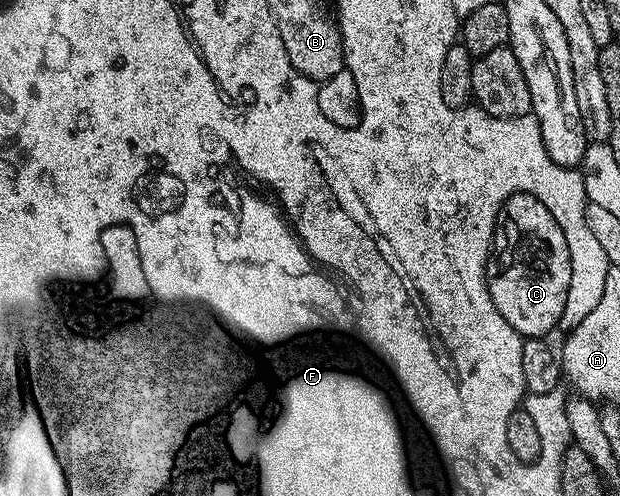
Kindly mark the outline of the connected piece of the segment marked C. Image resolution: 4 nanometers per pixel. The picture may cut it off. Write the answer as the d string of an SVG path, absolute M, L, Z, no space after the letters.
M512 194L501 206L501 214L497 217L493 250L495 265L489 278L489 291L503 320L507 320L522 339L539 338L548 335L548 330L558 329L563 304L567 304L567 288L571 288L571 256L567 252L567 240L563 240L563 228L551 212L534 195Z

